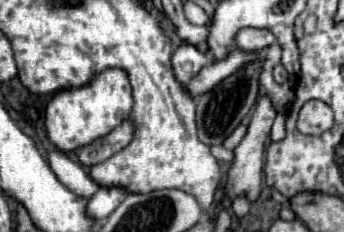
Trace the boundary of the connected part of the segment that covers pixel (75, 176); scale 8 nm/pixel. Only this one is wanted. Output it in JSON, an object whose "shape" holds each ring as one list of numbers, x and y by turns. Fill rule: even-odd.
{"shape":[[52,151,48,153,48,163,52,171,58,175,58,179,70,187,76,195,86,195,92,197,100,187,84,173,80,163,74,163,70,157,66,157,62,151]]}

